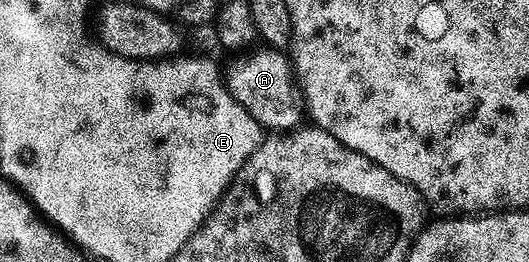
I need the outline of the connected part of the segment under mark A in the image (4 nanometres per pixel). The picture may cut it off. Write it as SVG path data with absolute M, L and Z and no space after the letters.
M278 50L253 51L247 58L242 58L239 64L234 64L225 73L226 89L236 98L248 114L264 130L274 134L286 134L297 129L304 120L304 101L300 89L294 79L292 65L285 55Z

